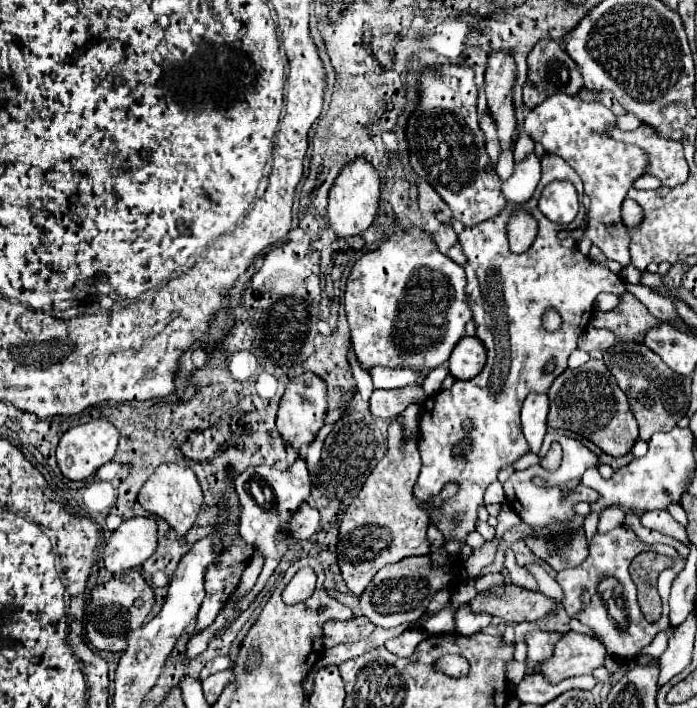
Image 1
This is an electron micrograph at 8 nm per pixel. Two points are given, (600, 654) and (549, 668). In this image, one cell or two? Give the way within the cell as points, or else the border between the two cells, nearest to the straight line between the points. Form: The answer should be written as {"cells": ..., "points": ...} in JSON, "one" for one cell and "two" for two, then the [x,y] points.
{"cells":"one","points":[[574,661]]}

